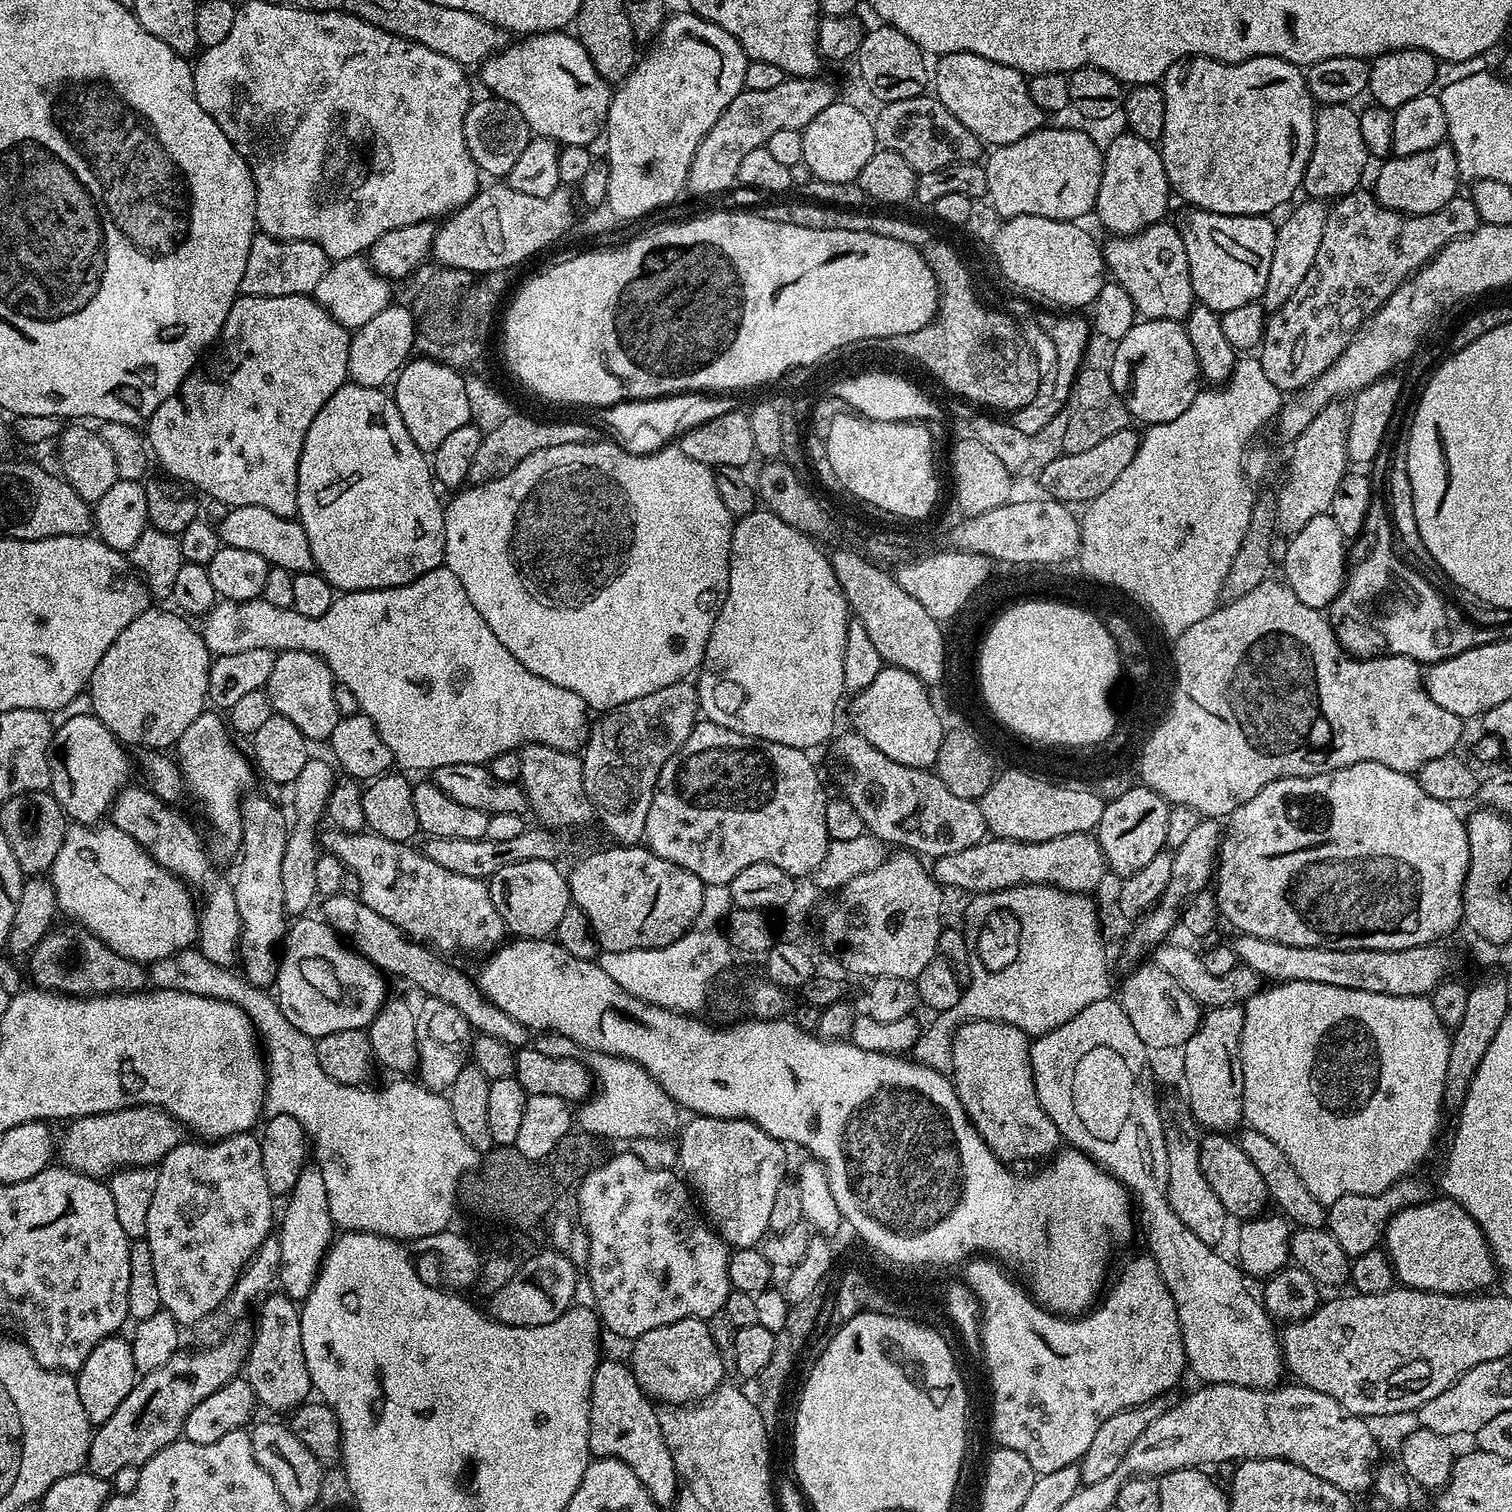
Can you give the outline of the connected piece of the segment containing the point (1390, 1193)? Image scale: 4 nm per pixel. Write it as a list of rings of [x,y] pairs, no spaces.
[[[1409,1174],[1378,1194],[1346,1194],[1327,1205],[1326,1227],[1334,1238],[1338,1238],[1338,1246],[1346,1250],[1349,1258],[1355,1258],[1366,1254],[1383,1241],[1384,1231],[1394,1213],[1401,1212],[1403,1208],[1413,1208],[1416,1204],[1425,1204],[1433,1196],[1431,1186],[1420,1174]]]

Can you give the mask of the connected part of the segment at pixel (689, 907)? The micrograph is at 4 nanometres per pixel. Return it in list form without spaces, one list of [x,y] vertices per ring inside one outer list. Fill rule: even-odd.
[[[647,846],[611,847],[582,857],[573,866],[572,872],[567,873],[572,904],[586,914],[597,945],[605,952],[617,952],[650,950],[678,942],[678,938],[692,929],[698,914],[702,914],[702,894],[706,886],[698,874],[690,874],[690,870],[682,870],[682,866],[666,858],[658,858],[658,854],[654,854]]]

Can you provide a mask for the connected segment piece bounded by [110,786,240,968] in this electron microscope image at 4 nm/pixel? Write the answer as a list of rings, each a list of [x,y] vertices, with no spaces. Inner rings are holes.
[[[147,786],[132,787],[125,787],[117,795],[110,809],[110,822],[118,830],[130,834],[134,842],[142,845],[167,872],[173,872],[183,880],[193,893],[204,895],[204,901],[198,904],[198,947],[210,962],[232,968],[240,951],[240,919],[238,905],[234,903],[232,880],[212,865],[195,826],[179,812],[179,807],[166,804]]]

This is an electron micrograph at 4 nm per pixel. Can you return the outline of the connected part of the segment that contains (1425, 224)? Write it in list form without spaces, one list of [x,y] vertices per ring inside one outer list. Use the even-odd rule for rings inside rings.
[[[1364,191],[1351,192],[1331,205],[1314,266],[1290,294],[1290,302],[1267,317],[1258,359],[1266,378],[1282,394],[1299,393],[1314,383],[1403,280],[1434,259],[1450,241],[1481,225],[1474,202],[1464,194],[1450,198],[1442,210],[1407,216],[1383,208],[1371,191]]]

